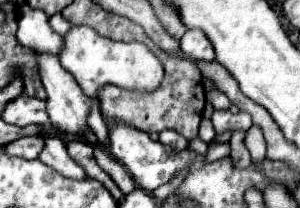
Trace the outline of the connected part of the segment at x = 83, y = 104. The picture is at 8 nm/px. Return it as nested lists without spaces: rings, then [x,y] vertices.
[[[36,52],[36,64],[40,72],[40,80],[48,94],[48,114],[56,128],[82,134],[86,126],[86,118],[90,112],[90,98],[80,90],[72,74],[64,70],[56,56],[46,52]]]

